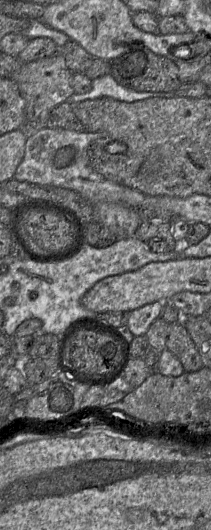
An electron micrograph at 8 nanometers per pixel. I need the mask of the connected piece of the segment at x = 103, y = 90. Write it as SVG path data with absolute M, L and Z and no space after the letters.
M109 73L92 80L90 91L85 93L74 93L67 102L75 104L84 100L100 97L112 97L119 101L133 102L154 97L166 98L165 94L171 94L173 92L175 92L175 90L167 92L135 92L120 85Z

